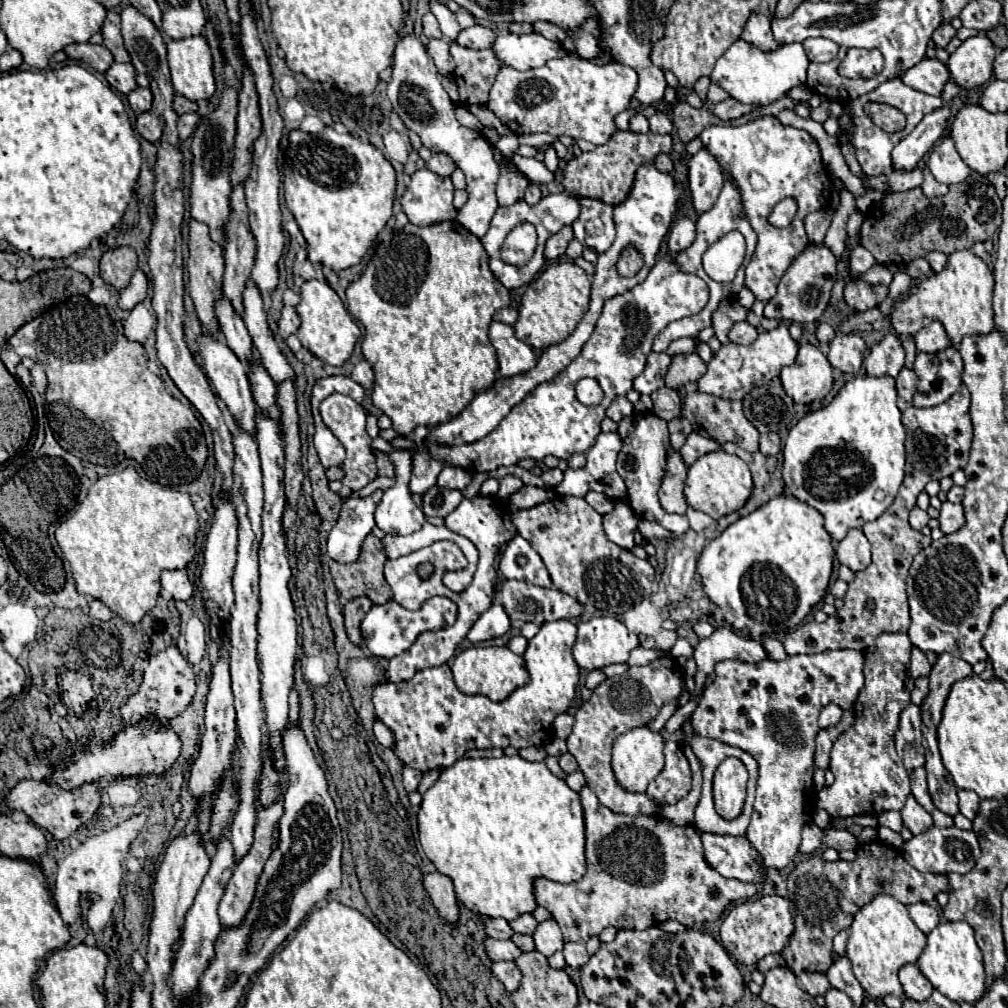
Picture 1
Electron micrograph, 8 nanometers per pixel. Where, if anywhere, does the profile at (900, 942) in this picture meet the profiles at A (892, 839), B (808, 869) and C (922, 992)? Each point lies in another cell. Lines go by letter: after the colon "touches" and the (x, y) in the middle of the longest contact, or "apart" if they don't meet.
A: apart
B: touches (872, 899)
C: touches (899, 980)

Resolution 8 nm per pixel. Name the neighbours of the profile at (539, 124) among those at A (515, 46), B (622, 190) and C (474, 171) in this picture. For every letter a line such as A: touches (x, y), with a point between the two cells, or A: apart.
A: touches (534, 67)
B: touches (607, 140)
C: apart

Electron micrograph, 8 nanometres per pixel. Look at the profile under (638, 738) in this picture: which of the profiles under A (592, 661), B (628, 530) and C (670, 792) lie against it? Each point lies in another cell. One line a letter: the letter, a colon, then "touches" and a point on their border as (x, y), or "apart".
A: apart
B: apart
C: touches (661, 768)

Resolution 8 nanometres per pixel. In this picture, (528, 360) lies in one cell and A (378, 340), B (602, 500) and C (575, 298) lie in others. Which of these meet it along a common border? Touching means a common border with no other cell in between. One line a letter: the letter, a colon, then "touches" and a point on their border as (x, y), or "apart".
A: touches (493, 347)
B: apart
C: touches (521, 339)

